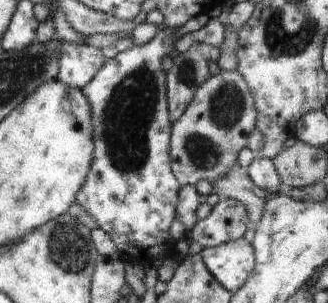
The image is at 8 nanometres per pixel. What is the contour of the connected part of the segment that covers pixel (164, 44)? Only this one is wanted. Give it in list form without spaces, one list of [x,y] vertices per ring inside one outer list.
[[[162,28],[149,43],[133,45],[131,49],[119,52],[116,57],[106,59],[105,65],[82,89],[91,107],[94,150],[91,167],[75,199],[95,219],[98,227],[111,236],[121,256],[142,269],[157,259],[173,256],[177,242],[169,235],[169,227],[177,215],[175,207],[180,185],[172,172],[172,123],[167,109],[166,72],[161,67],[163,57],[176,49],[176,42],[181,39],[172,30],[178,32],[180,28]]]

